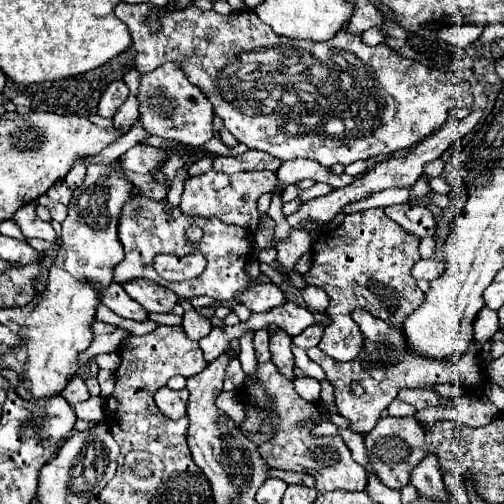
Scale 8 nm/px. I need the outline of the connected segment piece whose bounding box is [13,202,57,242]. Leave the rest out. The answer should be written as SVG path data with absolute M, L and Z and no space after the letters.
M34 202L23 205L13 215L13 221L19 225L25 239L39 238L49 242L55 242L57 234L50 222L41 220L36 215L37 205Z

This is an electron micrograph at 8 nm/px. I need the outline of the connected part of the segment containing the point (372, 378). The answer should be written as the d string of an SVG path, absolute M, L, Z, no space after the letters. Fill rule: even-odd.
M353 311L351 317L359 325L361 333L365 333L365 349L361 351L361 355L355 361L349 361L349 363L333 361L325 353L321 353L317 347L311 347L307 351L307 357L325 371L325 377L335 387L337 411L341 417L345 417L349 421L351 431L355 431L359 435L367 435L377 425L383 411L391 405L391 401L397 397L399 389L403 389L403 387L423 389L423 387L439 385L439 383L459 383L463 387L463 391L467 391L467 393L473 393L477 389L483 391L485 369L481 369L481 365L477 367L475 343L469 347L469 353L463 355L461 359L453 359L453 361L425 359L425 357L419 357L419 355L407 351L401 329L387 327L381 319L373 317L369 311ZM353 381L359 381L365 387L365 393L361 397L353 397L349 393Z

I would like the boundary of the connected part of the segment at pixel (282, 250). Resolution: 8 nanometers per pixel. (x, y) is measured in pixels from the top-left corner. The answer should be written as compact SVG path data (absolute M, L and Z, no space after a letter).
M291 231L289 239L285 241L279 241L275 243L275 249L277 249L277 261L279 265L285 269L285 275L287 275L287 281L297 289L297 291L303 291L305 289L305 281L303 277L295 271L295 265L297 261L309 253L309 247L311 247L311 237L305 233L305 231Z

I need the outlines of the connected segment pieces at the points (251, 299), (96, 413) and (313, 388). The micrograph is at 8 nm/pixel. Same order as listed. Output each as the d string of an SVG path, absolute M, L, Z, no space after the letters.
M255 283L247 291L241 293L239 303L245 305L251 313L265 313L273 307L285 303L285 295L273 283Z
M91 397L89 401L77 403L75 413L79 419L85 419L89 423L99 423L105 419L105 399L103 397Z
M297 377L293 381L295 385L295 391L309 403L317 403L319 401L319 393L321 393L321 385L319 381L311 379L311 377Z

